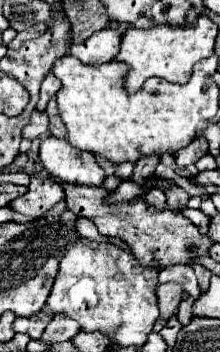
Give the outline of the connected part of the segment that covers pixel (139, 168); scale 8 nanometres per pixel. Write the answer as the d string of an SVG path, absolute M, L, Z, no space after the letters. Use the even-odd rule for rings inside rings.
M152 156L152 158L138 158L136 168L134 168L134 174L132 174L134 182L136 182L136 184L144 184L146 178L156 170L158 162L160 162L158 156Z

